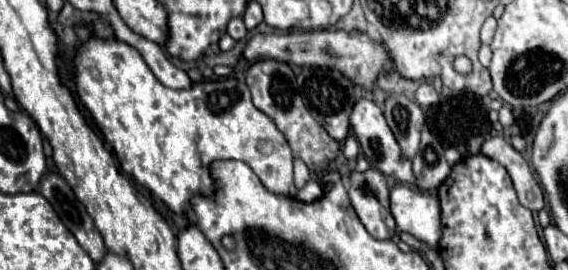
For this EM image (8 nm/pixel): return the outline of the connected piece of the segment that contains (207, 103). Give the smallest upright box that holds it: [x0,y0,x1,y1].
[77,39,295,215]

